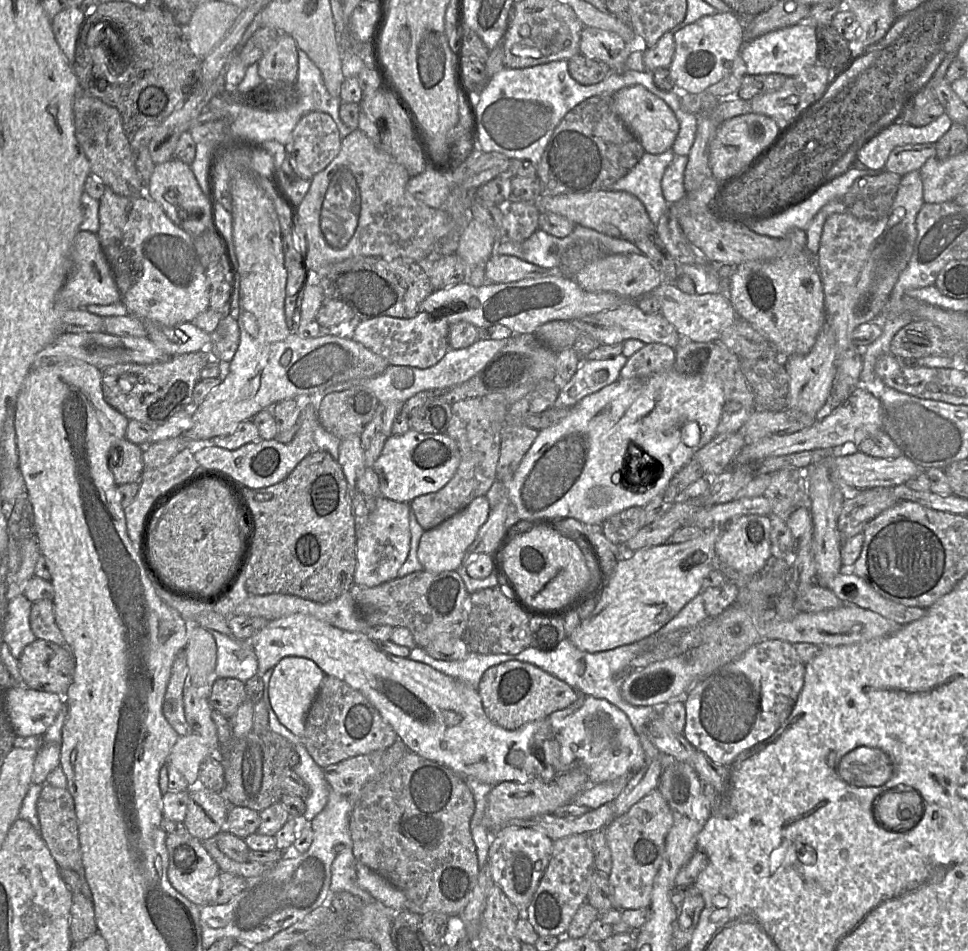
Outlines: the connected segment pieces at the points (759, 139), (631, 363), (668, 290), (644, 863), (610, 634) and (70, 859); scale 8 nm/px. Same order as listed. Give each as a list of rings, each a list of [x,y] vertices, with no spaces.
[[[752,113],[725,120],[718,128],[709,148],[709,167],[712,176],[722,182],[762,156],[780,137],[785,129],[763,115]]]
[[[645,344],[628,358],[620,377],[634,383],[645,383],[650,377],[674,369],[676,351],[665,344]]]
[[[661,283],[651,292],[658,300],[660,313],[674,326],[679,337],[693,342],[713,342],[722,331],[739,319],[728,296],[722,292],[709,294],[687,294],[673,283]]]
[[[654,790],[604,828],[612,857],[608,880],[617,909],[650,907],[654,880],[665,856],[666,838],[672,825],[670,806],[663,795]]]
[[[720,529],[705,531],[693,540],[637,550],[628,559],[620,560],[609,575],[608,586],[604,590],[592,613],[568,636],[568,640],[579,650],[586,652],[603,652],[630,645],[656,634],[697,595],[704,590],[704,579],[715,569],[717,557],[715,545]]]
[[[44,784],[38,797],[37,814],[40,822],[40,834],[58,867],[74,870],[75,872],[84,870],[79,844],[75,804],[68,789]]]

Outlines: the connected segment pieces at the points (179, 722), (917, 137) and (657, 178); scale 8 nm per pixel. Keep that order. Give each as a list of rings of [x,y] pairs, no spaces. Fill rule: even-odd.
[[[181,650],[175,657],[171,676],[163,700],[163,714],[179,736],[193,733],[185,718],[183,692],[188,676],[186,650]]]
[[[944,113],[934,121],[922,127],[914,127],[899,121],[894,122],[881,130],[871,138],[858,152],[857,159],[864,167],[872,171],[885,170],[885,165],[890,153],[900,146],[910,144],[935,144],[951,127],[952,121],[948,114]]]
[[[673,148],[662,154],[645,152],[637,165],[622,179],[606,190],[618,190],[637,197],[656,226],[660,217],[669,208],[661,187],[666,168],[675,158]]]

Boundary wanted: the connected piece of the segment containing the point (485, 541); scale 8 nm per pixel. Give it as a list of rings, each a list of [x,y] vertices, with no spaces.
[[[508,490],[498,503],[491,508],[489,517],[480,528],[476,539],[470,545],[462,563],[463,568],[474,562],[481,554],[496,555],[508,541],[508,531],[505,528],[507,507],[510,503]]]

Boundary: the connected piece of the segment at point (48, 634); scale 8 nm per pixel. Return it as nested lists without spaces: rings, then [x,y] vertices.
[[[44,599],[32,603],[29,621],[31,630],[38,639],[53,642],[72,654],[71,647],[56,624],[51,600]]]

